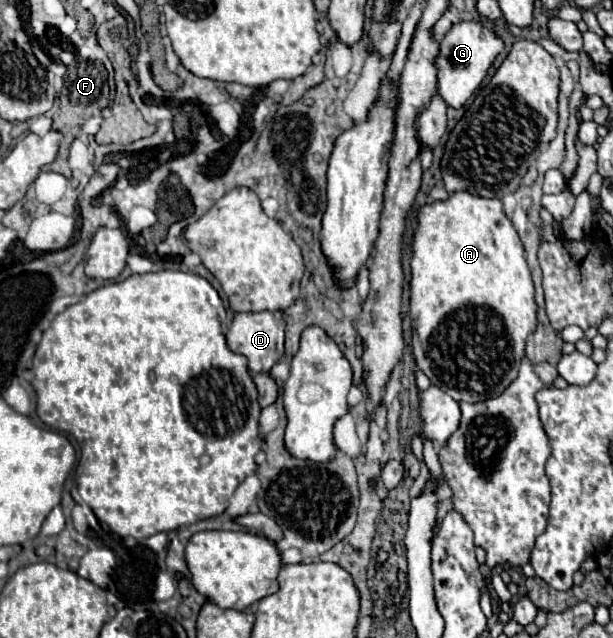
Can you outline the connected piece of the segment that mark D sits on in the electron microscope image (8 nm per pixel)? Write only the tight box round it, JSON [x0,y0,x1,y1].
[227,311,283,373]

